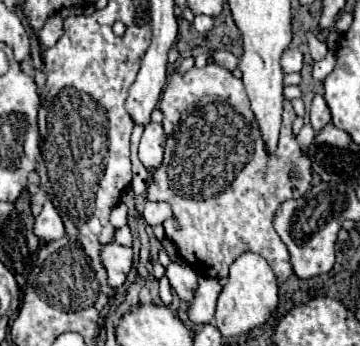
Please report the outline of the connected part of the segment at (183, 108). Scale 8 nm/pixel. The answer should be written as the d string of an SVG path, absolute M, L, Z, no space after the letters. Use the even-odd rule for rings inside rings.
M208 63L202 69L192 67L186 73L174 71L162 93L158 107L164 113L162 125L166 129L166 153L162 165L152 175L146 199L166 201L172 207L174 215L162 223L166 239L170 239L176 245L178 253L186 259L190 267L198 271L198 275L214 279L226 277L230 265L238 259L238 255L252 251L256 255L262 255L272 267L278 283L284 283L292 275L290 253L280 235L274 231L272 221L284 201L302 197L308 191L312 179L310 161L300 151L298 141L294 139L290 129L296 119L290 101L284 101L280 141L276 155L272 157L266 155L266 147L262 143L256 119L250 111L250 101L244 83L220 65ZM290 171L296 171L298 177L290 179Z

